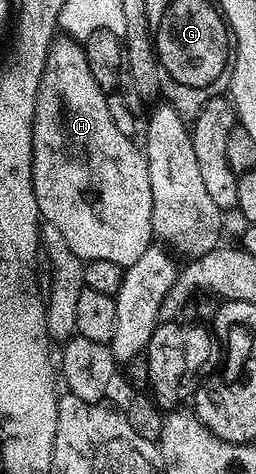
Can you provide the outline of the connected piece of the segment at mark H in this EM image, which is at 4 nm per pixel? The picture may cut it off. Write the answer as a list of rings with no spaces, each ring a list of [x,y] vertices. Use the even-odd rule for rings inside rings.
[[[70,37],[61,38],[52,41],[47,49],[35,97],[35,123],[31,129],[31,175],[39,216],[65,236],[65,244],[73,248],[78,258],[87,262],[109,260],[126,268],[153,246],[153,192],[147,159],[144,151],[140,147],[138,150],[135,147],[138,145],[113,124],[107,107],[108,95],[93,78],[82,45]]]

